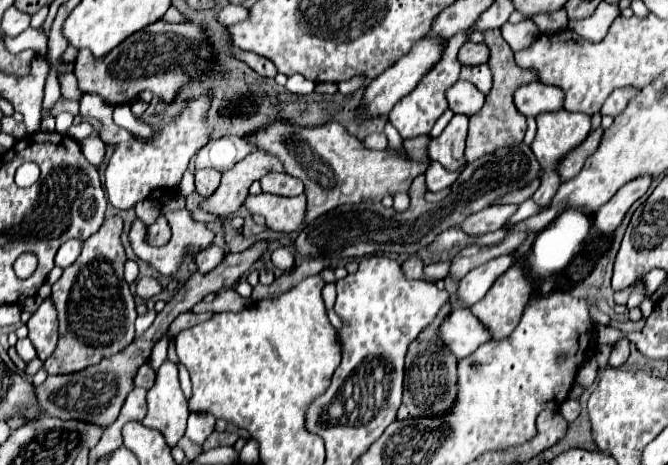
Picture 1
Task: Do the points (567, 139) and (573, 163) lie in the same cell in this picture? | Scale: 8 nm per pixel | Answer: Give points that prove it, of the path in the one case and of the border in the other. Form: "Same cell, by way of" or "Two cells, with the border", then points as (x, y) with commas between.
Two cells, with the border (562, 182), (559, 175), (560, 162), (573, 149), (576, 149), (590, 133)

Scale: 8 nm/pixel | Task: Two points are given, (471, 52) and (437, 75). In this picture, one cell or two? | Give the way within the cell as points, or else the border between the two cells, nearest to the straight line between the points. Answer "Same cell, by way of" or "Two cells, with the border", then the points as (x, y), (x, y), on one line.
Two cells, with the border (462, 66), (458, 60), (458, 52), (459, 49), (463, 46), (463, 43), (466, 43), (468, 40)

